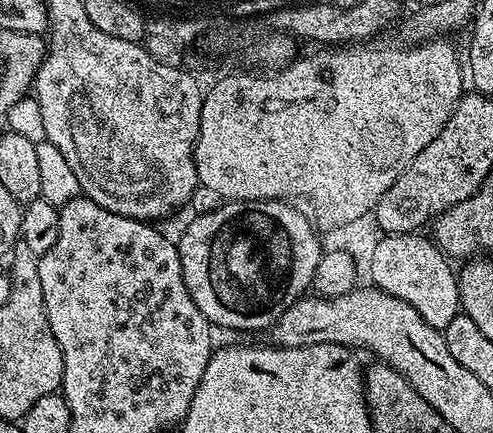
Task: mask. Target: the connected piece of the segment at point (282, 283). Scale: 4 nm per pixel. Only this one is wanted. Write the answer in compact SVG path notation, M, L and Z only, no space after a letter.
M234 200L222 205L195 217L182 230L181 240L176 241L183 282L195 306L199 306L199 314L203 314L214 329L264 333L283 310L310 291L315 266L319 266L323 251L318 229L306 213L305 217L299 209L293 208L297 206L283 200Z

